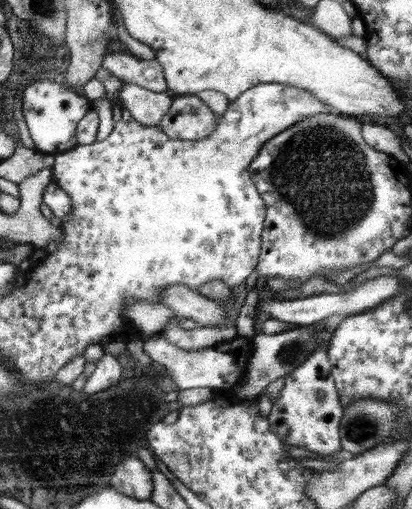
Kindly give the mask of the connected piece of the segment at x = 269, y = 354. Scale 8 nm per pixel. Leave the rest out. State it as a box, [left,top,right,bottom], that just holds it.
[233,324,336,400]

